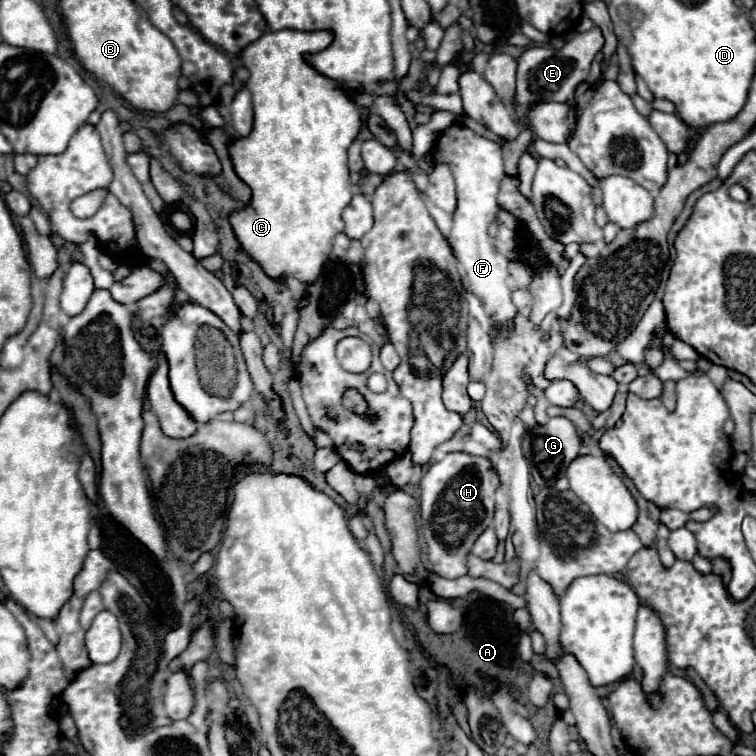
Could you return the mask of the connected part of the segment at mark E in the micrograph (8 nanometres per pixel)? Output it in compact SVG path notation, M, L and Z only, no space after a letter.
M598 26L588 32L574 32L572 38L564 44L562 50L554 52L552 46L534 46L528 48L518 58L518 74L516 74L516 114L522 122L526 122L526 110L536 100L554 100L554 102L574 102L574 92L580 82L586 80L590 72L590 64L598 52L604 48L604 36Z

